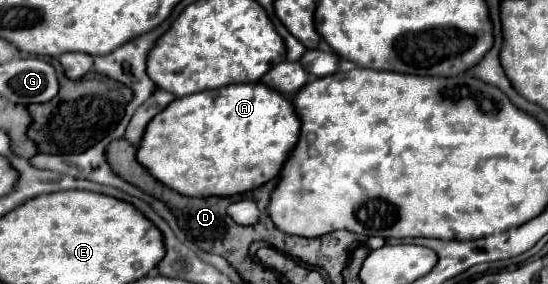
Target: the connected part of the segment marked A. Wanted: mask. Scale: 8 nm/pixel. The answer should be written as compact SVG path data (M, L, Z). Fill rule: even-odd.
M240 83L226 85L220 89L210 89L194 93L188 97L174 99L166 111L160 111L146 127L144 139L138 147L138 161L166 187L178 189L188 197L208 197L208 195L236 195L252 191L270 179L276 179L298 143L300 119L294 111L292 101L278 95L278 91L266 87L264 83Z

